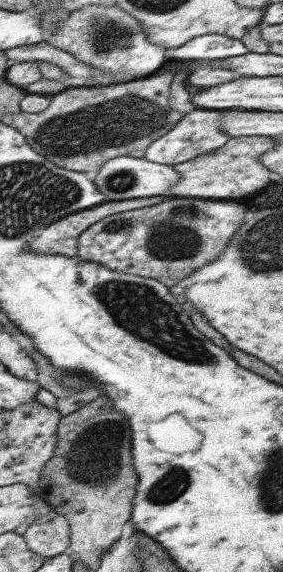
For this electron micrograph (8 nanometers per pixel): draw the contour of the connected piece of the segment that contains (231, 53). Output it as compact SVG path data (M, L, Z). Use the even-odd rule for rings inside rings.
M205 34L191 38L182 46L168 49L168 60L174 62L196 60L219 60L245 55L248 47L240 39L233 39L226 35Z

